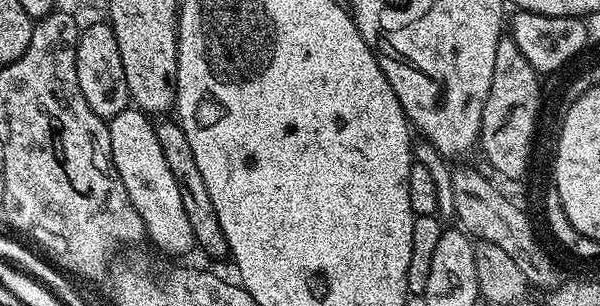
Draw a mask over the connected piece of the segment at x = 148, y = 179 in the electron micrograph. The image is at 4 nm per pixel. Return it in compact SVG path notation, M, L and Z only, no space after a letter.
M138 108L122 110L108 122L111 159L137 208L137 216L145 224L145 235L159 250L167 254L187 254L196 249L193 227L189 225L189 215L181 204L181 188L169 172L169 164L161 153L161 144L157 144L155 122Z

